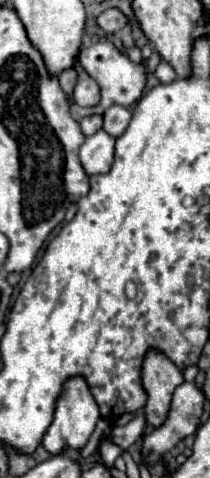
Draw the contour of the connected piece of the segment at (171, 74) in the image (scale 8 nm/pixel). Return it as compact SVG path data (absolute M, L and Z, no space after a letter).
M161 61L159 67L157 67L157 71L155 71L155 77L157 77L161 83L171 83L171 81L175 79L175 71L173 71L173 67L171 67L169 63Z

